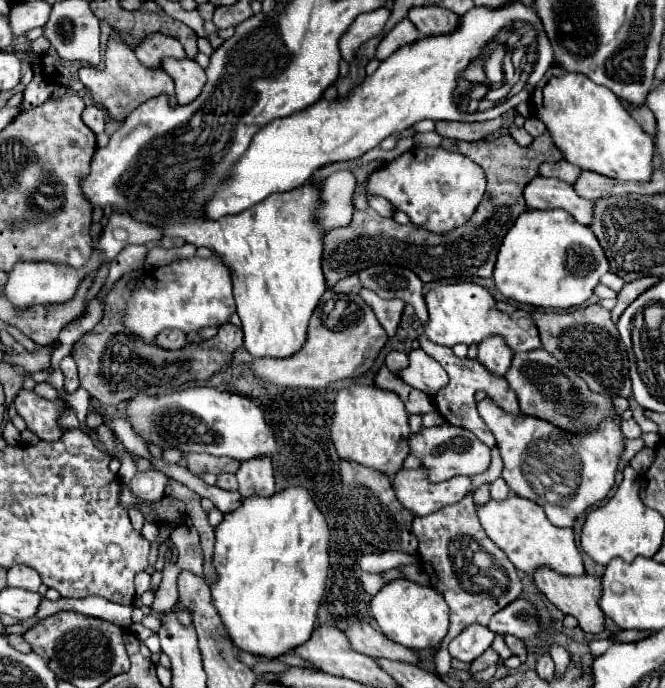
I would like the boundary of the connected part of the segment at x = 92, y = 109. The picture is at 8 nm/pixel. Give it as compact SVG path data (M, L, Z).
M90 105L90 107L86 107L84 113L82 113L82 121L84 121L96 135L104 131L104 123L106 123L106 119L104 119L104 111L102 111L98 105Z

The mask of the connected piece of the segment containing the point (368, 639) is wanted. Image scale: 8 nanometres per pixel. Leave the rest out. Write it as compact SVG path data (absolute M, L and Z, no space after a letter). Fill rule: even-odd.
M356 621L352 623L346 631L348 643L352 645L352 649L370 655L370 657L386 657L386 659L396 659L396 661L406 661L406 663L416 663L418 657L402 647L392 643L388 637L384 637L380 631L376 631L370 623L366 621Z

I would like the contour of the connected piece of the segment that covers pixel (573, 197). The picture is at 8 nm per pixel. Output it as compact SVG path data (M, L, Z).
M536 175L524 187L524 199L530 209L564 209L578 223L590 225L592 221L592 205L594 201L586 201L576 195L574 187L552 177Z

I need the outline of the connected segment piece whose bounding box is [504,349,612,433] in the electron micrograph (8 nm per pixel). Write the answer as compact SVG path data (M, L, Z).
M532 349L528 353L514 353L512 365L504 375L508 385L514 389L520 411L546 419L566 431L580 433L596 427L608 413L612 413L612 403L608 397L598 395L588 389L588 385L566 365L550 357L544 349Z

